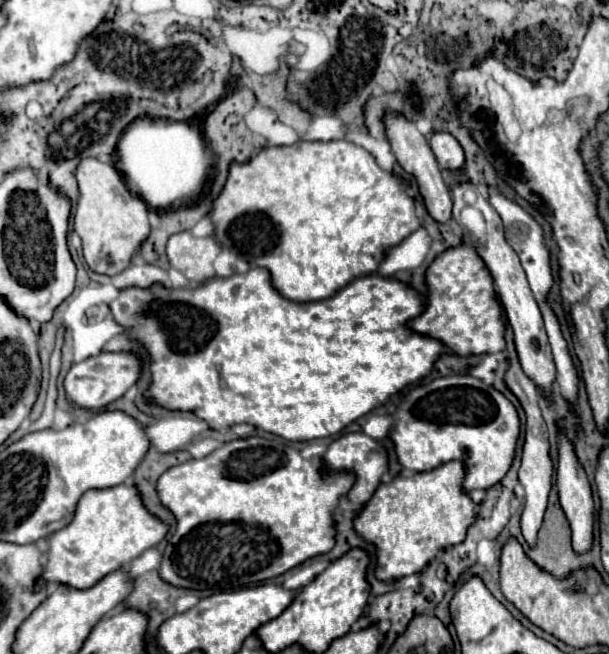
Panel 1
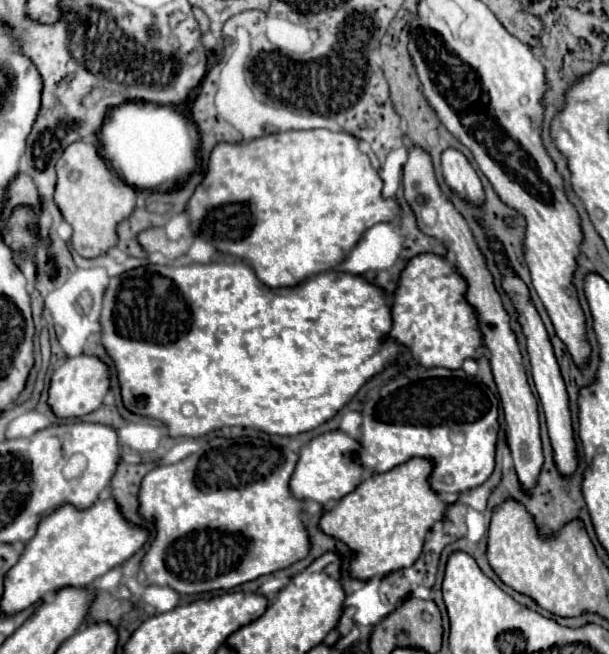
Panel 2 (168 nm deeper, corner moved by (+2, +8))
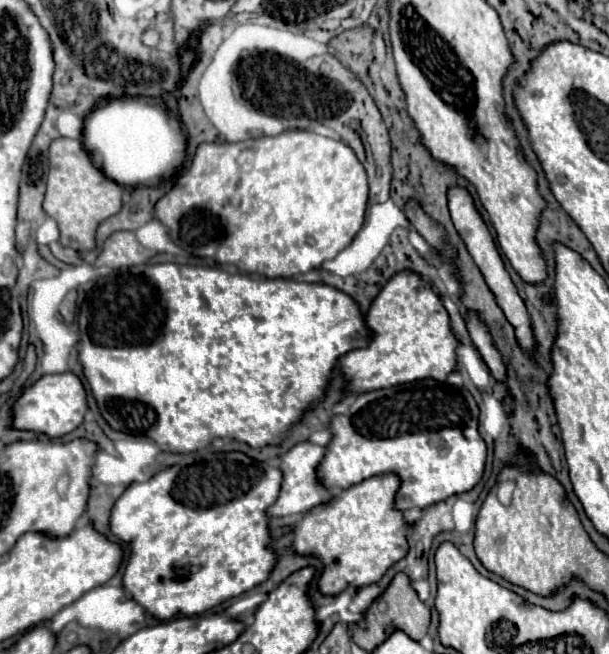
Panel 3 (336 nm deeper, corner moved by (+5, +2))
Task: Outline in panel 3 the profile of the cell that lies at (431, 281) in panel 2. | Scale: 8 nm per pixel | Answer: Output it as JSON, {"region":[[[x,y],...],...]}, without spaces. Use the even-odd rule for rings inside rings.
{"region":[[[403,271],[389,279],[373,299],[365,315],[365,325],[373,333],[369,345],[353,349],[339,359],[347,383],[343,393],[347,395],[395,387],[417,379],[445,381],[455,367],[459,341],[453,335],[449,315],[433,287],[413,271]]]}

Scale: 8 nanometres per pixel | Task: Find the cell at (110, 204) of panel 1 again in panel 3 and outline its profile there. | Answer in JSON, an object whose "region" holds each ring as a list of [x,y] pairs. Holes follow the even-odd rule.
{"region":[[[59,137],[49,147],[49,175],[43,209],[59,225],[61,245],[75,251],[95,247],[95,231],[101,221],[121,209],[123,189],[113,179],[105,177],[89,159],[81,141]]]}

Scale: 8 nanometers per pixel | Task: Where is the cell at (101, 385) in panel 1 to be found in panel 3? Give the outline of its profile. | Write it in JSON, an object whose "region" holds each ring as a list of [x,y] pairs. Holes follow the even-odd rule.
{"region":[[[73,373],[43,375],[33,385],[23,389],[23,393],[13,403],[11,427],[19,431],[35,431],[49,437],[63,437],[81,425],[87,413],[87,397],[83,383]]]}

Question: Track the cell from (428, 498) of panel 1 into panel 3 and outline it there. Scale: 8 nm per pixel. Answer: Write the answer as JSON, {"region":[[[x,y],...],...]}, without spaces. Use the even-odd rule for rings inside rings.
{"region":[[[379,475],[379,477],[369,477],[357,485],[351,485],[349,489],[333,495],[329,501],[313,507],[303,515],[303,519],[295,525],[291,525],[293,533],[293,551],[297,555],[311,555],[317,557],[323,563],[323,573],[317,579],[317,589],[323,595],[337,595],[345,591],[347,587],[365,587],[371,583],[377,583],[383,573],[405,553],[409,551],[407,543],[407,523],[403,519],[403,513],[393,507],[395,493],[399,487],[397,475]]]}

